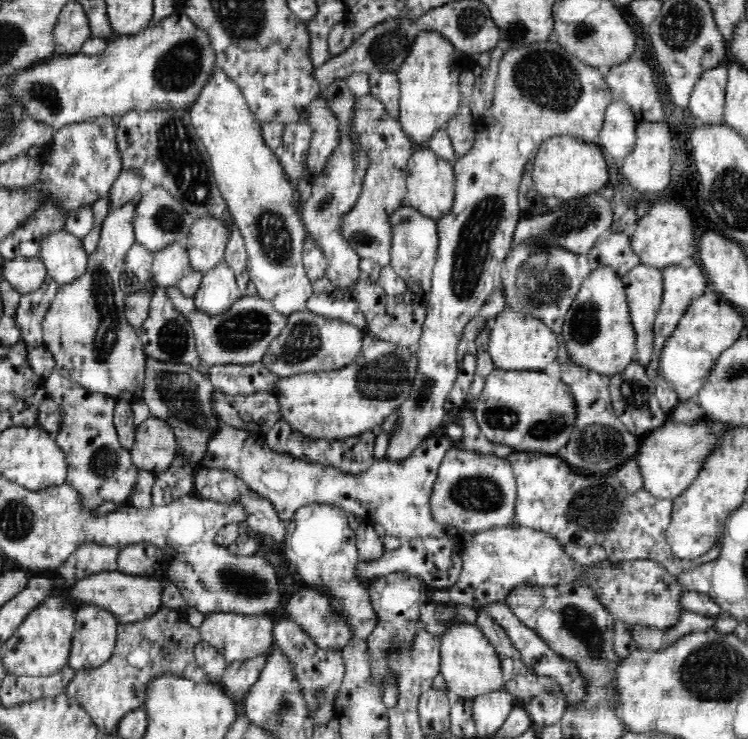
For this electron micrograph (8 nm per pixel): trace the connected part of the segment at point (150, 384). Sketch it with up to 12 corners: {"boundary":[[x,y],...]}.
{"boundary":[[189,364],[145,369],[142,398],[199,468],[222,425],[214,386]]}

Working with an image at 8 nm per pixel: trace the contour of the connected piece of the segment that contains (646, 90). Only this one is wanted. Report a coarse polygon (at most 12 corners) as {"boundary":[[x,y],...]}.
{"boundary":[[626,59],[603,73],[638,120],[664,116],[646,62]]}

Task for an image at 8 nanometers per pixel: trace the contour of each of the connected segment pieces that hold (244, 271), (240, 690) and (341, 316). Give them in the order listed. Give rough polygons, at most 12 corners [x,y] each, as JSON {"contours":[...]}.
{"contours":[[[189,111],[118,116],[122,172],[227,226],[225,261],[257,295],[242,233]],[[264,656],[228,664],[219,684],[245,716],[244,700]],[[314,281],[308,311],[368,329],[352,294]]]}

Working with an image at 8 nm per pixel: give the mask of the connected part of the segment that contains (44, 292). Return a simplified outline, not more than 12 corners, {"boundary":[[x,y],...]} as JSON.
{"boundary":[[46,276],[20,298],[15,323],[32,348],[42,342],[42,319],[60,288]]}

